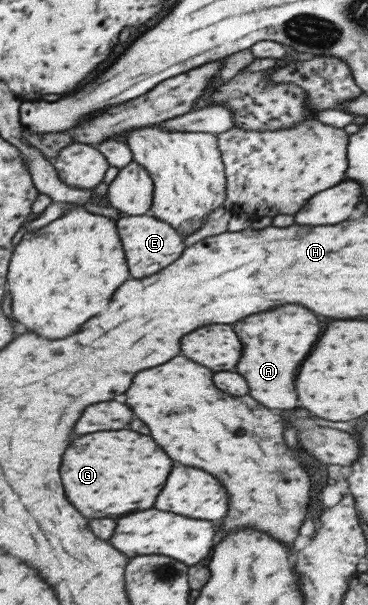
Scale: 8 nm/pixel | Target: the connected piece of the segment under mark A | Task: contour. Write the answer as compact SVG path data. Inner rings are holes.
M285 304L273 312L261 312L261 316L249 316L241 324L231 326L243 346L243 354L235 370L245 378L249 386L249 396L261 406L273 410L289 410L295 406L297 396L293 390L293 380L299 364L309 354L311 346L319 338L319 320L309 310L297 304Z

